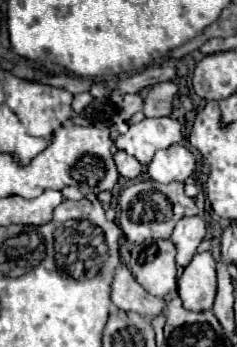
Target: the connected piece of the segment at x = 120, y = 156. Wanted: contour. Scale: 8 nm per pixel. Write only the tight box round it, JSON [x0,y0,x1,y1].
[114,150,142,180]

